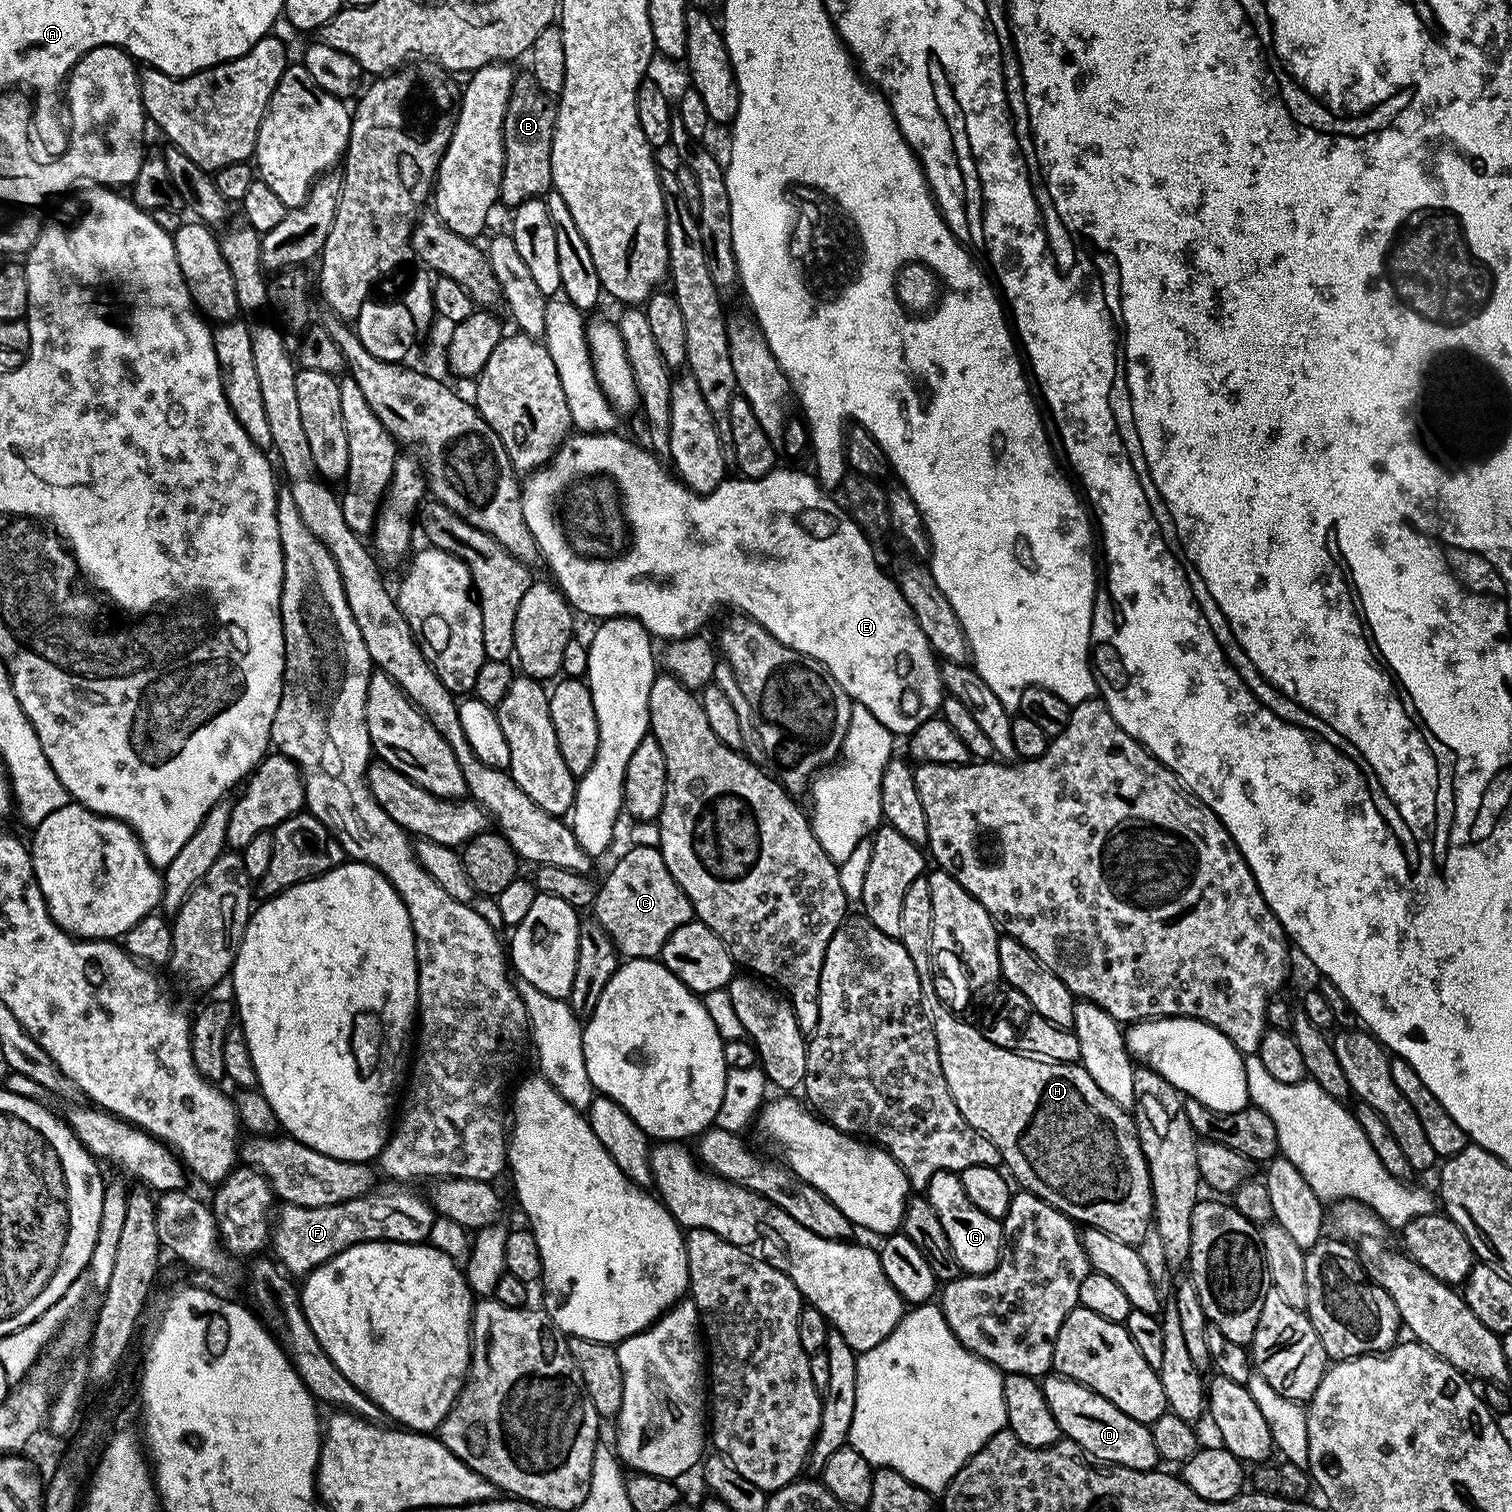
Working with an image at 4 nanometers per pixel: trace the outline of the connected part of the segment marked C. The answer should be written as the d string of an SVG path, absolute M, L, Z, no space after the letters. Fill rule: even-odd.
M632 846L613 866L608 877L596 889L594 919L606 930L617 953L630 960L651 960L659 957L662 946L678 926L694 918L690 898L674 882L674 874L666 870L659 848Z

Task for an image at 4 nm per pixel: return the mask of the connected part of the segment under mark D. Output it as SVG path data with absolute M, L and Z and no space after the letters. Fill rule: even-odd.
M1055 1374L1043 1377L1042 1387L1046 1406L1050 1406L1050 1414L1054 1414L1054 1422L1058 1422L1061 1433L1078 1442L1084 1451L1094 1454L1094 1458L1143 1472L1153 1471L1161 1463L1151 1427L1130 1418L1130 1414L1122 1414L1122 1410L1102 1398L1102 1394Z

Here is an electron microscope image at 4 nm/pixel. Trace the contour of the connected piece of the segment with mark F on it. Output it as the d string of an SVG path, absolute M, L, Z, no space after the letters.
M384 1192L381 1196L374 1195L362 1195L341 1204L321 1208L303 1208L281 1203L272 1226L271 1255L285 1273L303 1278L319 1264L333 1260L342 1250L355 1244L365 1244L371 1240L418 1244L429 1239L430 1205L423 1195L415 1196L412 1192Z

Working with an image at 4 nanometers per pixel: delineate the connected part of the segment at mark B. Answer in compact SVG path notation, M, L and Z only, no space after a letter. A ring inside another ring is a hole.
M530 74L517 75L512 82L504 115L504 165L500 179L499 203L515 210L527 200L543 197L552 188L552 143L556 129L557 105L534 82Z

